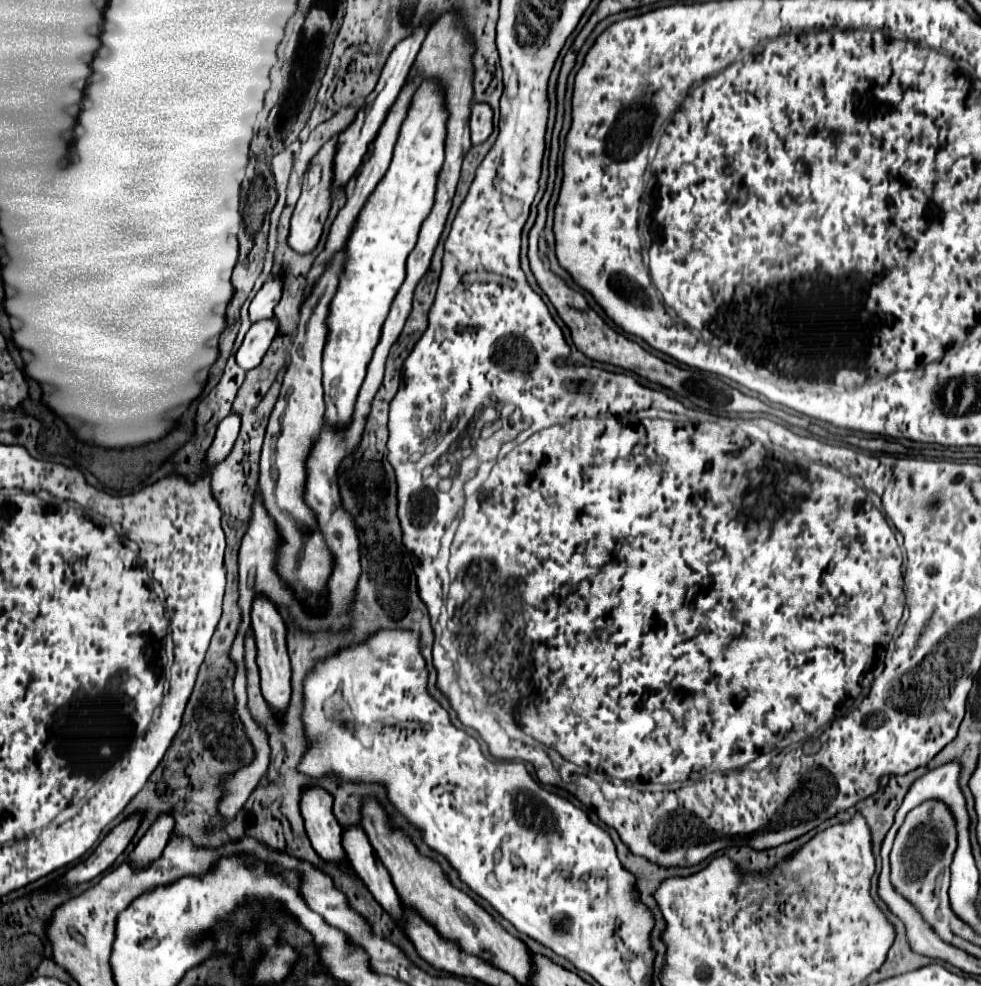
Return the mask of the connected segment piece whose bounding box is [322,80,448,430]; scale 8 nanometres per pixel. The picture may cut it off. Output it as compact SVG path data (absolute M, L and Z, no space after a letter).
M424 80L412 98L408 116L400 128L392 164L376 190L368 196L350 234L346 270L340 276L338 292L330 304L330 336L322 364L326 402L324 420L334 430L342 430L352 422L354 402L366 376L366 366L378 344L380 328L406 276L406 256L416 246L420 226L432 210L436 180L444 162L446 120L448 110L444 108L444 94L432 80Z

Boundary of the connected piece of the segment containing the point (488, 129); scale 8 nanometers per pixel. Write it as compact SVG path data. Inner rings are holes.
M472 104L472 144L482 144L492 134L492 108L488 104Z

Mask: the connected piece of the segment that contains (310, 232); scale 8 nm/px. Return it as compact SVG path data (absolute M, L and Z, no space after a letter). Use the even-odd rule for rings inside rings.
M336 136L330 138L320 152L310 160L310 166L304 174L304 184L302 184L302 196L296 204L294 216L292 216L292 226L290 226L290 236L288 236L288 244L300 252L300 254L308 254L316 248L320 234L322 234L322 226L328 218L328 210L332 204L332 156L336 154Z

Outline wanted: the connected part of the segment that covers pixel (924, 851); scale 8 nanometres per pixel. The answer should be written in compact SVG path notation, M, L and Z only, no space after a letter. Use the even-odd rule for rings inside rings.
M928 800L920 806L916 806L900 826L894 848L890 852L890 880L896 892L900 896L906 896L910 904L920 912L920 916L930 916L930 904L932 904L932 888L940 880L940 874L946 870L944 864L952 862L956 846L956 826L950 810L938 802L938 800ZM916 894L922 902L928 902L926 906L920 904L916 906Z

